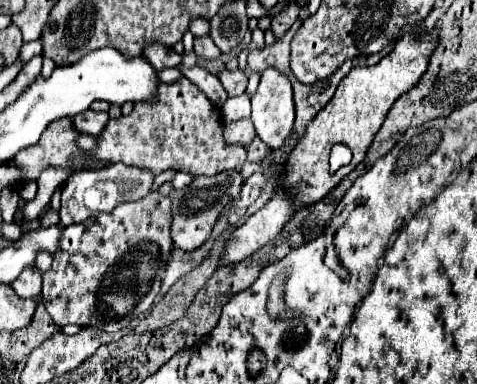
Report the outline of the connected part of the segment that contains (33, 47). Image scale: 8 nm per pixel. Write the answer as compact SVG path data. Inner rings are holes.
M40 40L23 43L20 48L20 56L23 61L23 65L29 61L32 57L42 53L42 44Z

